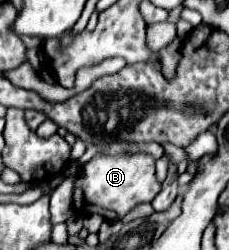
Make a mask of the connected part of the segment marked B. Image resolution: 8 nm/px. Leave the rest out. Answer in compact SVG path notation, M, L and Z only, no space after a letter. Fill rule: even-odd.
M123 153L123 155L95 155L83 165L73 185L73 207L101 207L101 215L109 221L121 221L133 207L151 203L161 189L155 175L155 159L149 153Z

